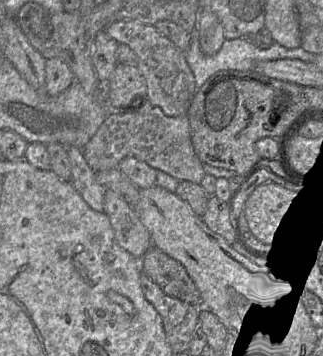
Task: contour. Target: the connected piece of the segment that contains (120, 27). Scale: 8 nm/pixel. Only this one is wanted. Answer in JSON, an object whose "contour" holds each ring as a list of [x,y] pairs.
{"contour":[[[120,20],[109,24],[106,33],[118,43],[128,45],[138,57],[138,69],[145,78],[147,99],[162,109],[167,116],[186,115],[197,91],[194,75],[189,68],[185,55],[154,25],[137,20]]]}

